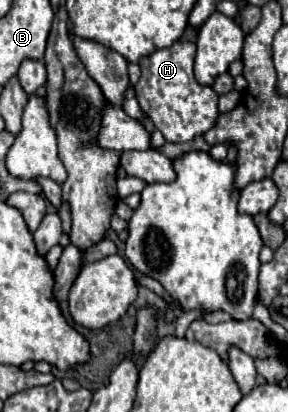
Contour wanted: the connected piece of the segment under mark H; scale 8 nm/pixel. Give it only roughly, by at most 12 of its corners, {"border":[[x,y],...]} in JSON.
{"border":[[196,44],[140,60],[140,108],[166,142],[214,126],[218,94],[194,78]]}

